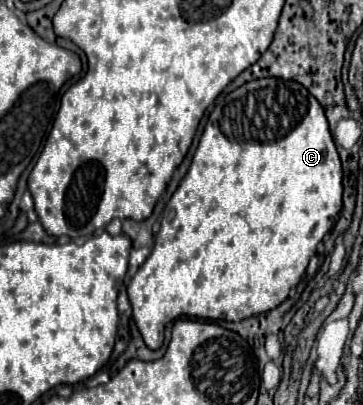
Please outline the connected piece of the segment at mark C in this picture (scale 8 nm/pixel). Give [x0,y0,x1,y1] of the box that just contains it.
[128,78,342,350]

